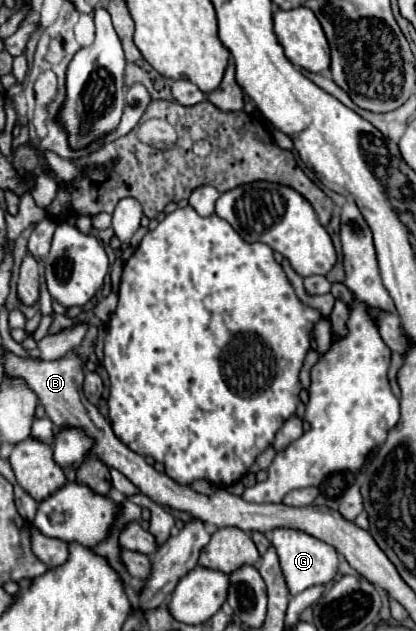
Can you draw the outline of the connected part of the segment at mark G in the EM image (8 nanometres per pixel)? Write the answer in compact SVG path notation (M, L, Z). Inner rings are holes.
M275 529L271 535L271 545L277 551L279 565L281 565L281 571L283 571L283 577L285 577L285 583L287 583L287 589L291 595L297 595L297 593L305 591L307 587L313 587L319 583L329 583L337 573L337 565L339 565L337 551L331 545L327 545L315 537L305 535L303 531Z

